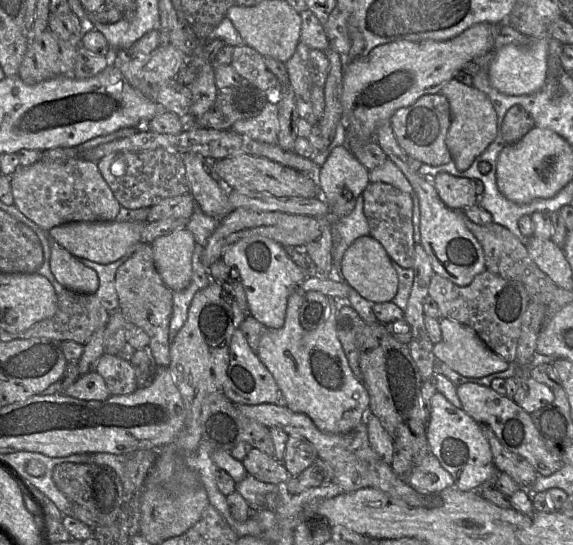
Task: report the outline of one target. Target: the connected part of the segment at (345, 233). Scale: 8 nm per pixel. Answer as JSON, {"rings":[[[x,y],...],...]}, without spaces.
{"rings":[[[360,194],[353,209],[330,224],[332,234],[332,269],[330,279],[341,276],[341,260],[345,250],[360,236],[369,236],[369,226],[363,213],[363,196]]]}

